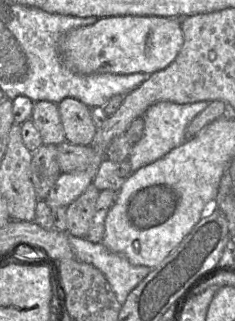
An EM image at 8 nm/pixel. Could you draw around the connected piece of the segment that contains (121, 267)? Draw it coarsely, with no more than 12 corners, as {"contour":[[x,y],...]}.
{"contour":[[68,234],[75,259],[99,269],[118,302],[151,272],[102,243]]}

